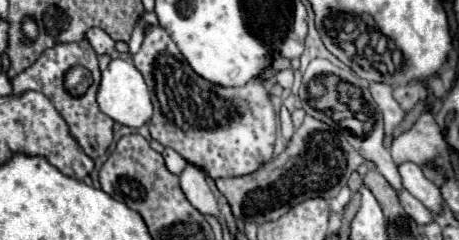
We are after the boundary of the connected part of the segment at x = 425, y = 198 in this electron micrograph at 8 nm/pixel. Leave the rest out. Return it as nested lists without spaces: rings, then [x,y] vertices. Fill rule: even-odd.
[[[403,162],[397,168],[399,168],[399,174],[403,178],[405,190],[411,192],[423,206],[427,206],[431,212],[437,212],[443,208],[443,198],[439,194],[439,188],[423,176],[423,172],[417,164]]]

